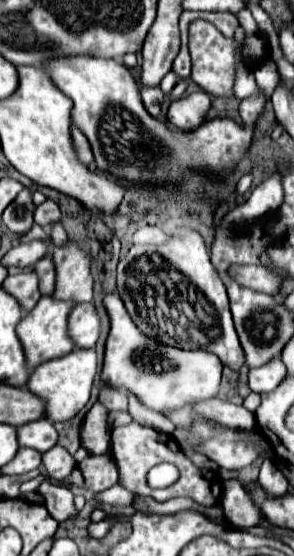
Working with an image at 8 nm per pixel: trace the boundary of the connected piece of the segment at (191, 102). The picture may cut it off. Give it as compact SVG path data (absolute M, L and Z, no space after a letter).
M206 92L190 94L188 98L180 98L170 104L168 122L182 132L194 130L204 122L208 106L210 106L210 98Z

